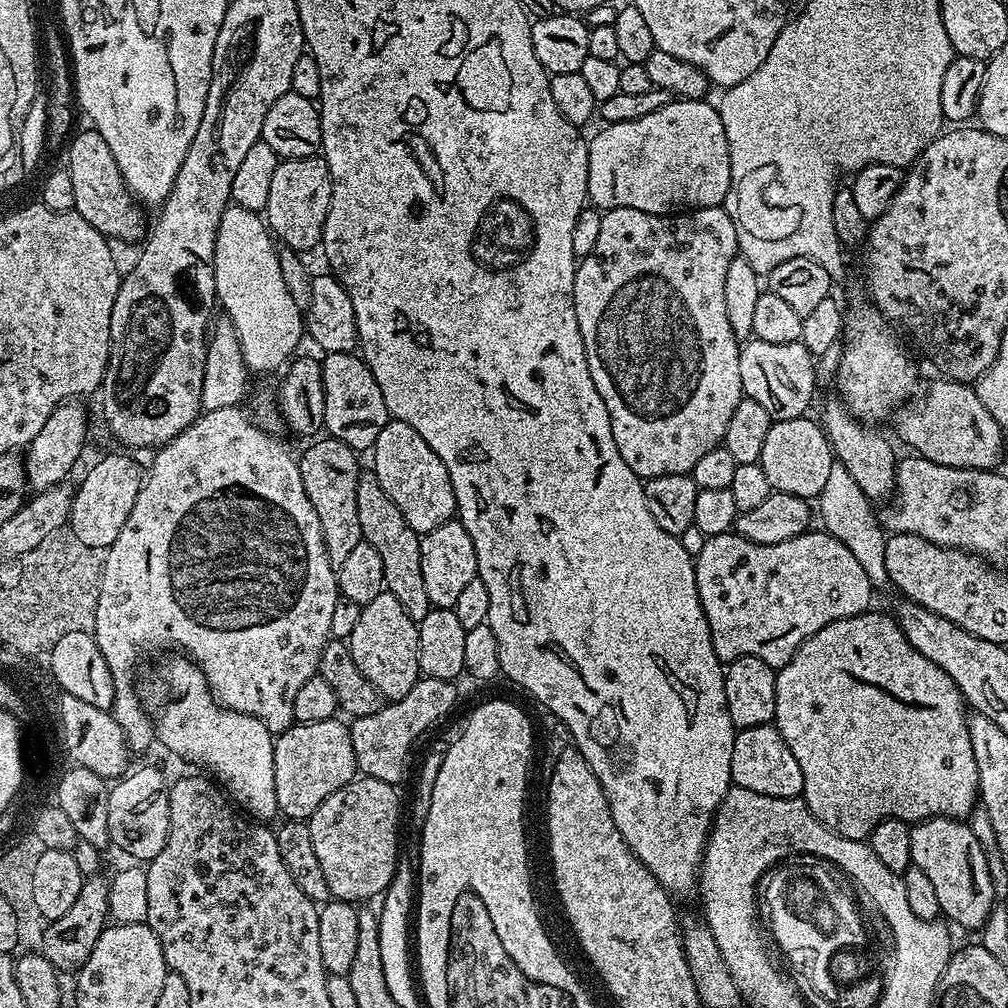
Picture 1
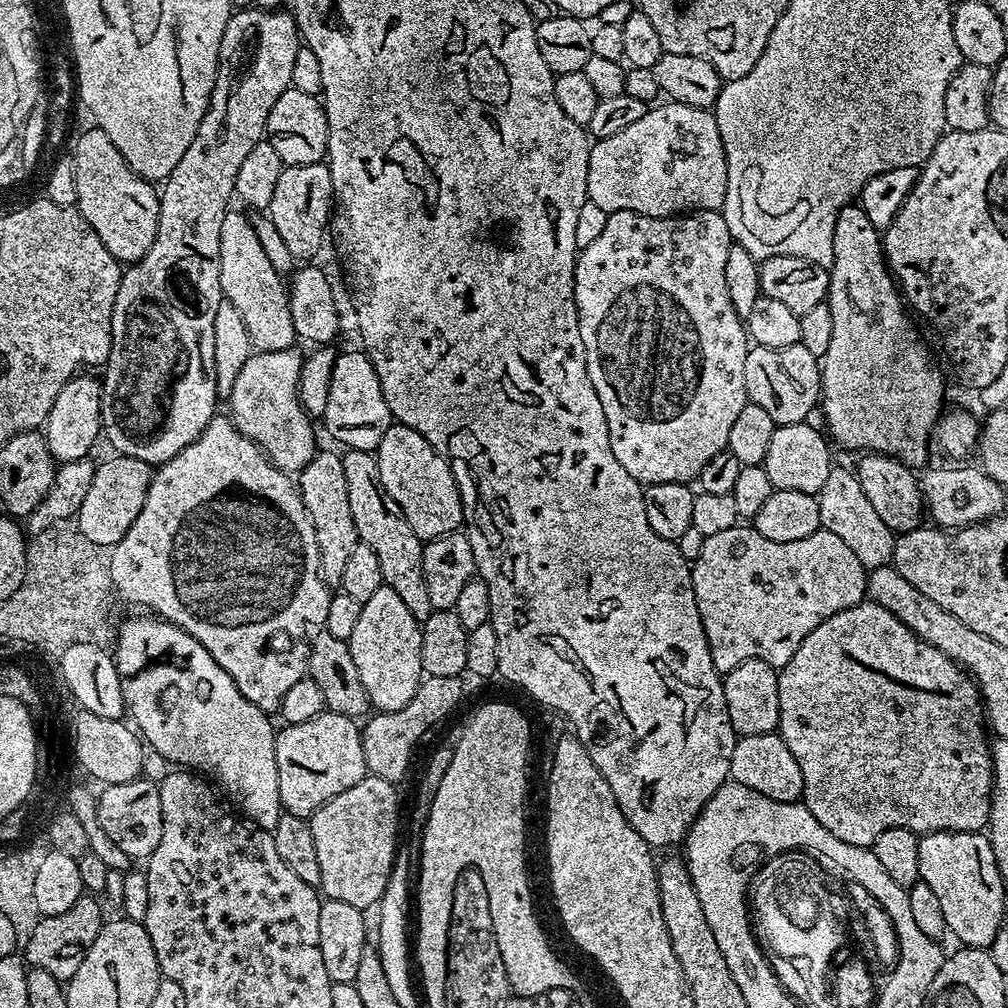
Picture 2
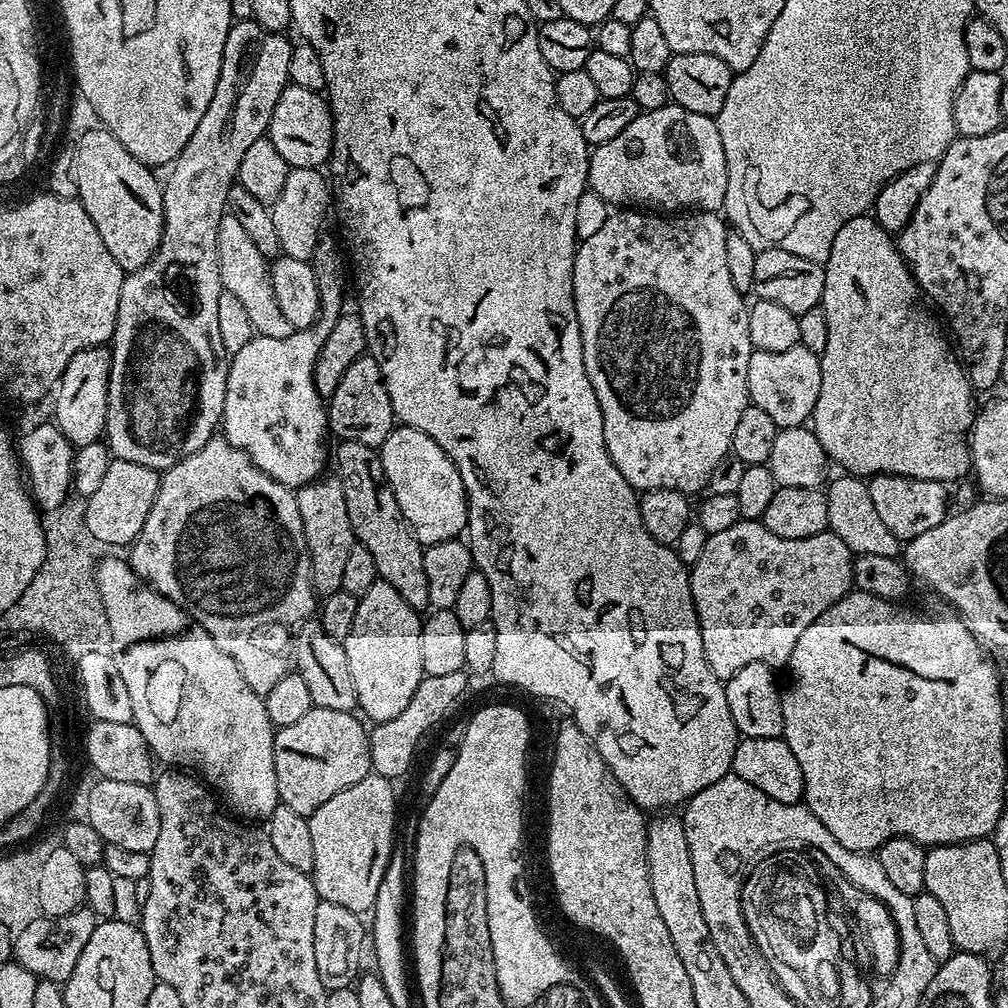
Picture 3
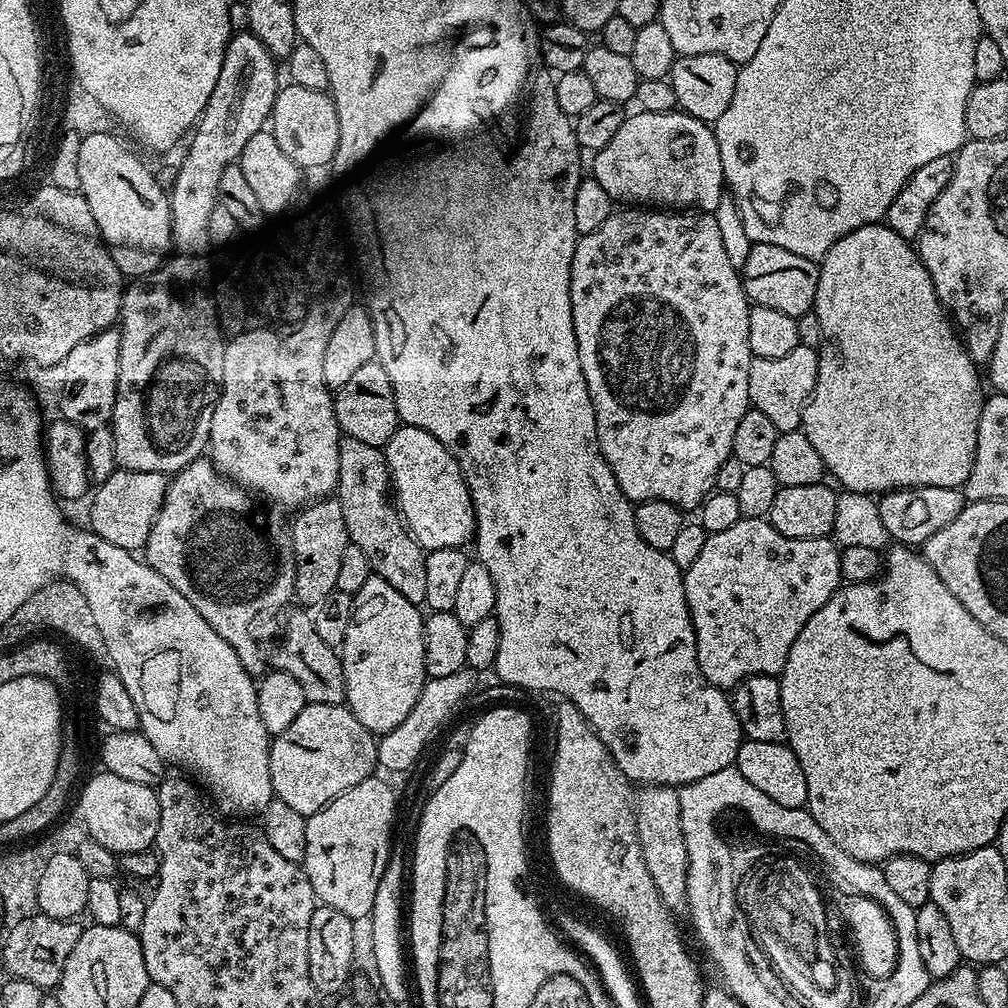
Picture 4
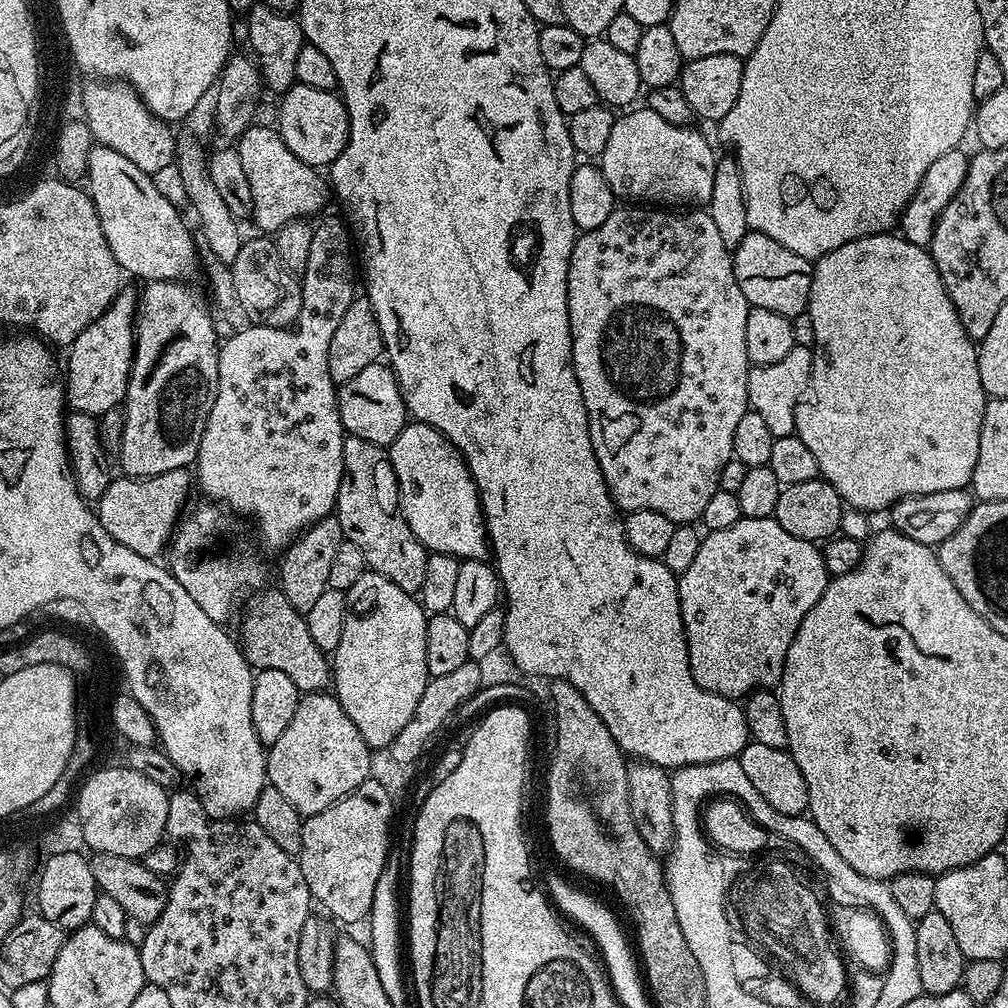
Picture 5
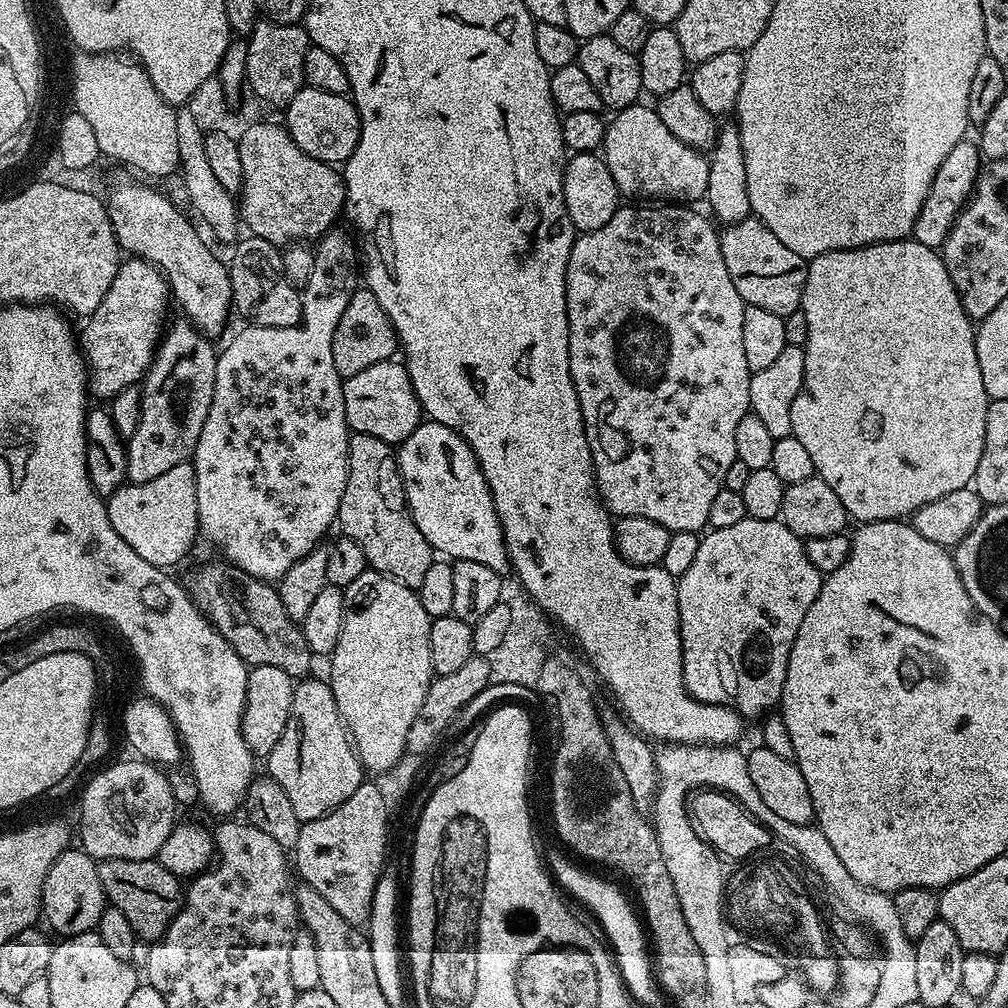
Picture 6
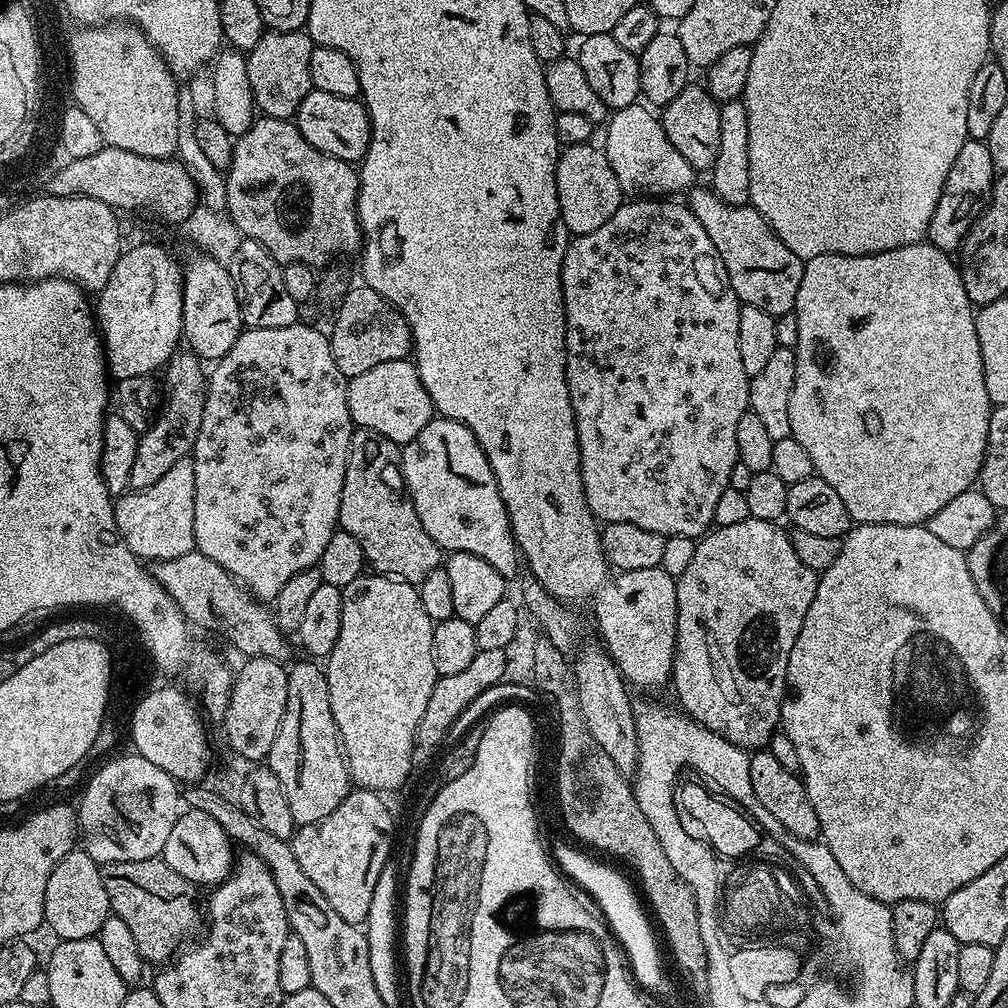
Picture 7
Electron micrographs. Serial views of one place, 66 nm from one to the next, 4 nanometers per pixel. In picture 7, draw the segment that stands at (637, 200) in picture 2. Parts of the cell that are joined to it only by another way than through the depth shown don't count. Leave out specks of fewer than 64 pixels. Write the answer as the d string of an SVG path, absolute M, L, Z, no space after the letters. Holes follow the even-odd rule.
M640 102L617 108L609 115L603 129L602 147L614 170L614 178L618 178L620 191L632 198L672 198L675 192L687 193L698 173L686 158L682 158L682 154L678 154L678 150L674 150L659 119L647 110Z

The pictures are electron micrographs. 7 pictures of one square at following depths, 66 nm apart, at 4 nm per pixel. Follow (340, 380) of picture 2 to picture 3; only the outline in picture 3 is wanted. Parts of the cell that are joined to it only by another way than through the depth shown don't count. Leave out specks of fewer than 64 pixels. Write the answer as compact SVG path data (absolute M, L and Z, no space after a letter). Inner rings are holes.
M365 354L350 362L346 374L338 382L332 396L327 397L328 431L333 437L350 442L362 442L379 449L380 443L388 437L394 427L390 394L384 385L378 362Z

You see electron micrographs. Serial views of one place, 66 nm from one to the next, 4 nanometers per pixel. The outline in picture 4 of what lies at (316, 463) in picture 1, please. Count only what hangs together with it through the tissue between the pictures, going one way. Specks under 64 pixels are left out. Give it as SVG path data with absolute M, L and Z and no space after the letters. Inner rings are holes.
M335 498L315 500L306 504L295 513L296 521L290 524L292 549L296 559L296 577L294 578L295 603L300 606L315 606L331 592L336 591L338 569L342 563L342 550L348 545L346 518L342 518L342 506Z

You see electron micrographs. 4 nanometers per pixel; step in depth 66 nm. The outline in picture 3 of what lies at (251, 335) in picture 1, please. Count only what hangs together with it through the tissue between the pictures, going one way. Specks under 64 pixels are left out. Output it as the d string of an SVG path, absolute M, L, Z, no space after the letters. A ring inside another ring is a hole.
M224 215L218 226L218 238L216 239L218 250L218 262L220 263L220 283L222 288L234 294L242 302L247 317L252 323L252 331L255 335L266 338L286 338L294 329L286 318L282 318L282 310L278 310L278 302L274 299L274 286L270 286L268 277L269 261L250 242L246 230L242 230L238 218Z

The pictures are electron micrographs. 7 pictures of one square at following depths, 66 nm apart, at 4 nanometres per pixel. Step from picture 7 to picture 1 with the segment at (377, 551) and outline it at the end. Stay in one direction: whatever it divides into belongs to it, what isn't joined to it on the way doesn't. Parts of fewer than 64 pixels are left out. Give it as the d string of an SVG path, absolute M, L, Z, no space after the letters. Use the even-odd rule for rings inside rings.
M368 470L361 475L356 486L358 506L358 526L363 543L374 546L382 558L382 574L386 591L402 605L402 610L420 625L422 618L433 608L430 598L426 598L426 586L422 583L422 554L420 536L402 518L402 510L390 502L390 494L382 490L375 472Z

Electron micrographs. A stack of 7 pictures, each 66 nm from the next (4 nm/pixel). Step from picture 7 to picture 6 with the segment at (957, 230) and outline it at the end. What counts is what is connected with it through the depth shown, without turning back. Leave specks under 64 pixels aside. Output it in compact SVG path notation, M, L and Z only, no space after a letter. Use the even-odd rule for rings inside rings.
M965 138L946 154L946 162L938 166L938 174L934 174L934 182L926 194L926 202L922 202L922 210L918 210L918 218L912 227L911 239L922 242L922 246L943 249L946 238L958 218L958 214L964 209L969 198L976 190L976 179L980 177L982 157L979 147Z

